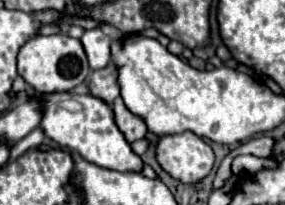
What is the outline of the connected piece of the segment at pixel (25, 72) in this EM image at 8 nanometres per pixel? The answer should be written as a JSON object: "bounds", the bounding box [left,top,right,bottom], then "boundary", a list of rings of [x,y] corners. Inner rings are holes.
{"bounds":[18,35,90,93],"boundary":[[[36,35],[18,53],[18,75],[38,93],[62,93],[88,79],[90,67],[80,39],[70,35]]]}

